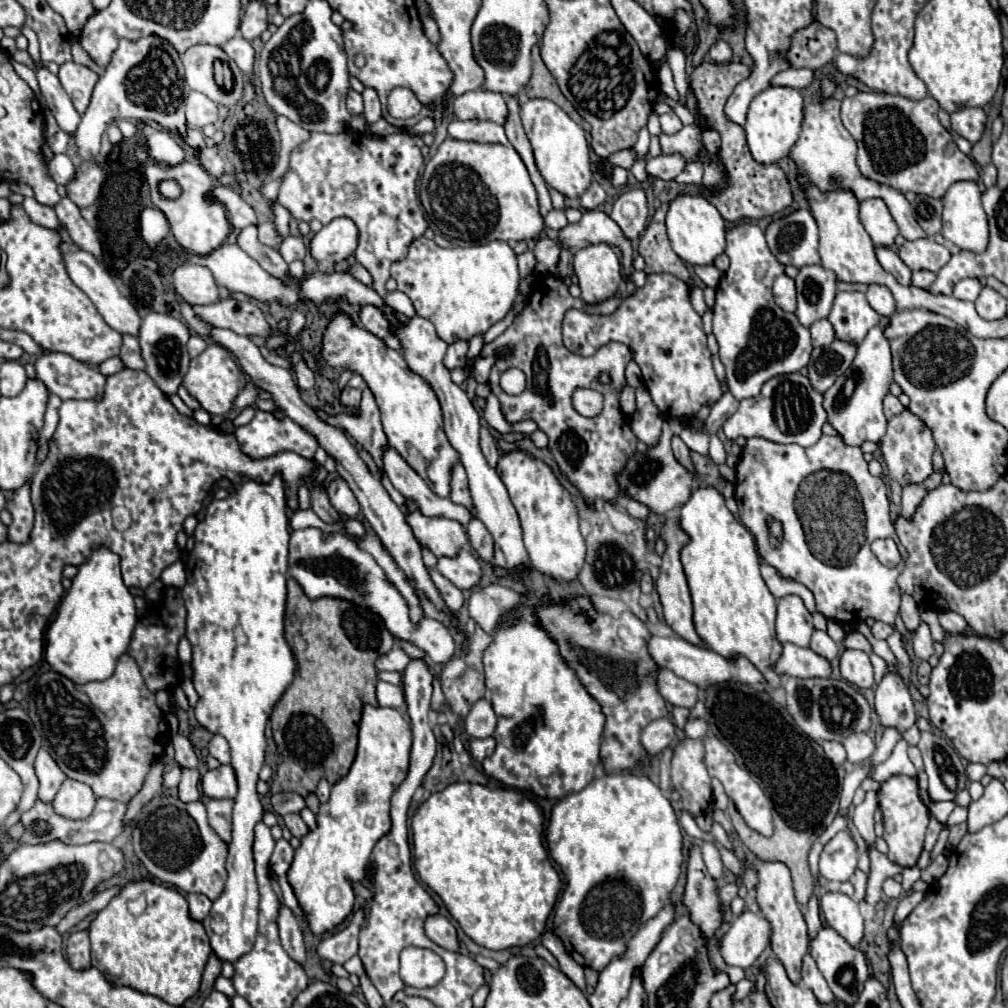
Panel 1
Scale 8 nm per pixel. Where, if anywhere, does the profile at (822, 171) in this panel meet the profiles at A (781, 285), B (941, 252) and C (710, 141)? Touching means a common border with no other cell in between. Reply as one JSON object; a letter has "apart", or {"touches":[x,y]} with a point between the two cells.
{"A":"apart","B":{"touches":[916,239]},"C":"apart"}

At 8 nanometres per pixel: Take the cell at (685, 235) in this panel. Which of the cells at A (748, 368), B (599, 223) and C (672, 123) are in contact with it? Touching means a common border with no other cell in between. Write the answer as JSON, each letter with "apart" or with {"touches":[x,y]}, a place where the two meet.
{"A":{"touches":[725,241]},"B":"apart","C":"apart"}

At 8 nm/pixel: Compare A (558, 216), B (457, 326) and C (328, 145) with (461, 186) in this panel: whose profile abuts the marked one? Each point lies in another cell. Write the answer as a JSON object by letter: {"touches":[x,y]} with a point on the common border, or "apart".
{"A":{"touches":[544,223]},"B":{"touches":[491,240]},"C":{"touches":[418,195]}}

